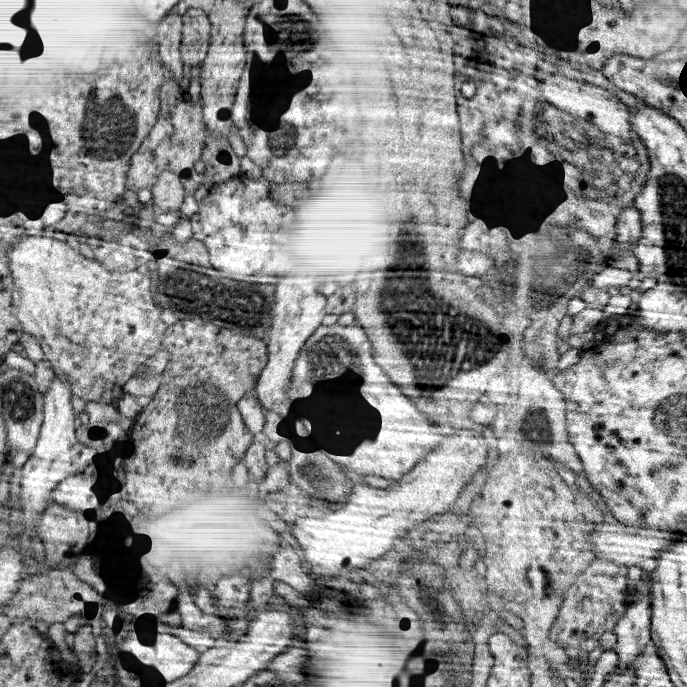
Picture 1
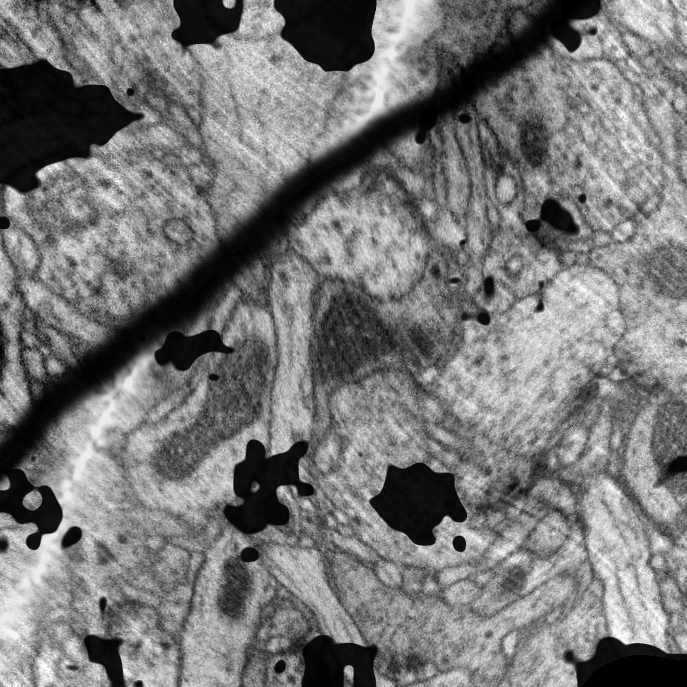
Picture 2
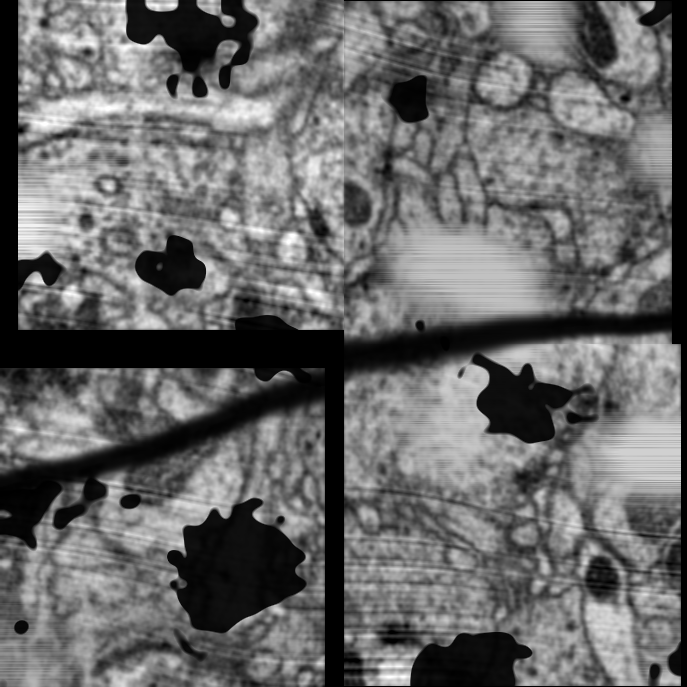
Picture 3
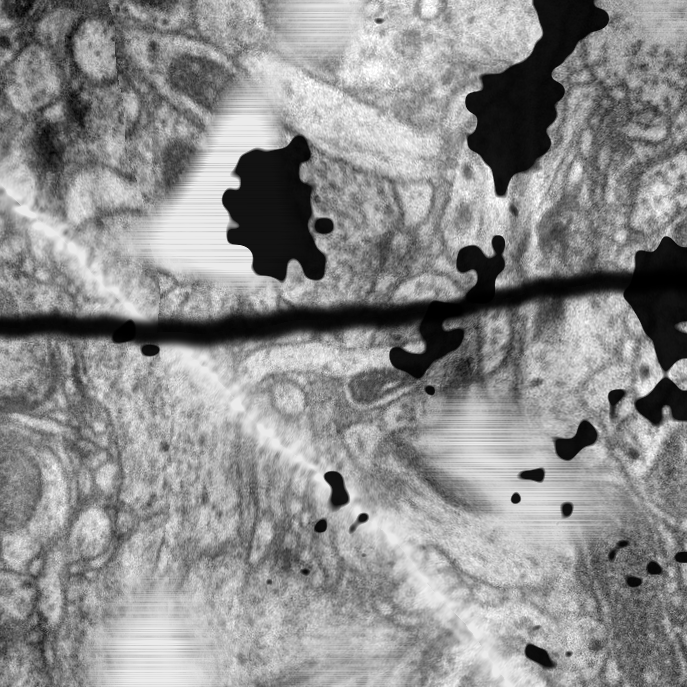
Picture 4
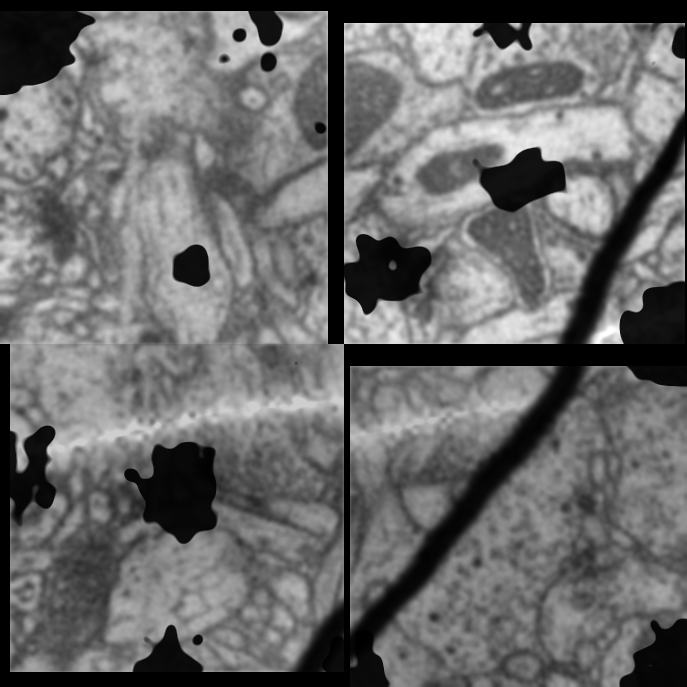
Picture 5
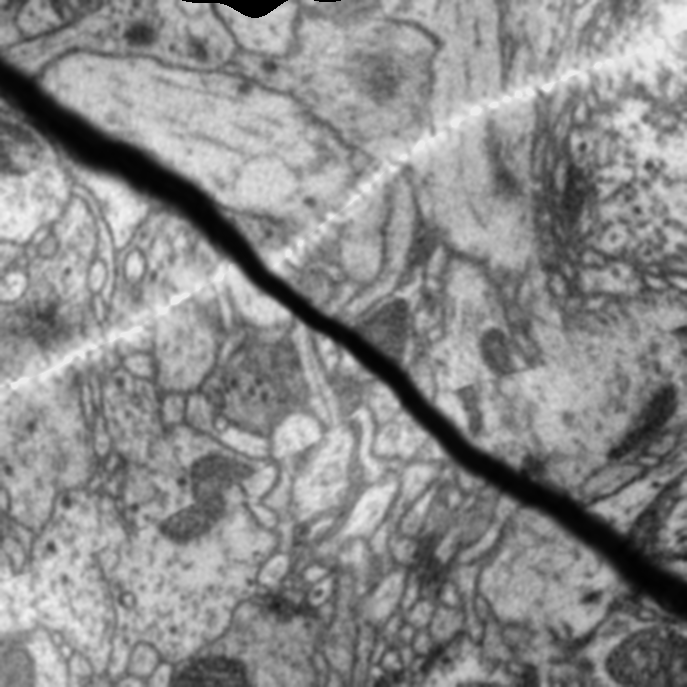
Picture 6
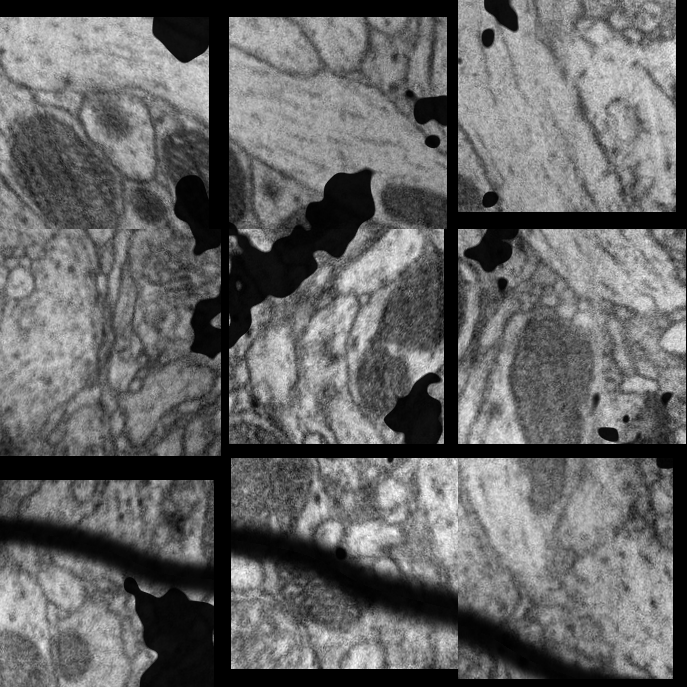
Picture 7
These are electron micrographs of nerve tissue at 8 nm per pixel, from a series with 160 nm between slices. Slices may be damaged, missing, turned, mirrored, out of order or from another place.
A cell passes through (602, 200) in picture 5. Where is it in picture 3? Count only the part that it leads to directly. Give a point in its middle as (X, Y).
(505, 79)

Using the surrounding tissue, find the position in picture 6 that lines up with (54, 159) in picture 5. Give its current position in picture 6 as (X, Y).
(592, 118)

